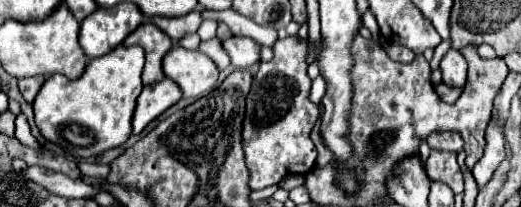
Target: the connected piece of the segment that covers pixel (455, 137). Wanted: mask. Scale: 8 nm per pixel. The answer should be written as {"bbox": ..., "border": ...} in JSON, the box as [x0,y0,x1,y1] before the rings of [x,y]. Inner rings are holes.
{"bbox":[427,131,463,153],"border":[[[445,131],[445,133],[431,133],[427,137],[427,143],[431,149],[437,151],[453,151],[459,153],[463,149],[463,137],[455,131]]]}

